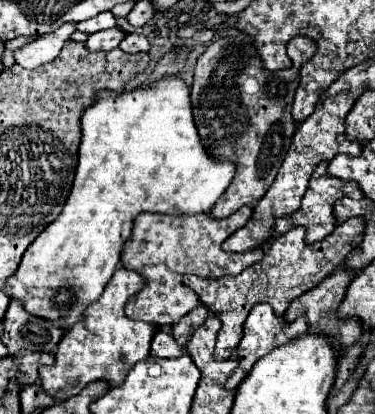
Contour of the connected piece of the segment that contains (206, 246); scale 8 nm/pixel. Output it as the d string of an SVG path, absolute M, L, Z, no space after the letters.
M242 207L234 215L226 219L210 219L208 213L200 213L194 217L186 215L156 215L142 213L132 229L130 239L126 241L120 263L122 267L136 271L144 277L144 289L128 299L126 315L136 321L152 323L154 327L172 327L182 319L188 311L196 307L196 293L182 283L182 275L192 273L202 279L218 279L228 275L238 275L252 263L262 259L262 249L252 249L246 253L226 253L222 251L222 243L252 215L252 207Z

